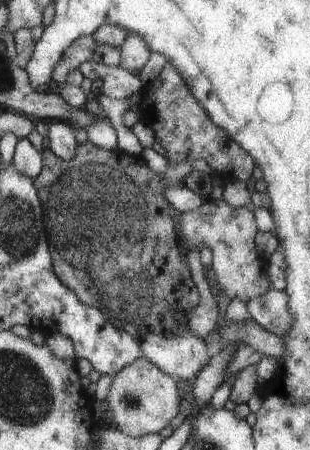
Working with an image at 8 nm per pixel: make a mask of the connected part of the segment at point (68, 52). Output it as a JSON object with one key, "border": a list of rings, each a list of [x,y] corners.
{"border":[[[94,34],[75,39],[60,56],[59,63],[53,70],[52,79],[59,85],[65,84],[70,71],[78,69],[83,62],[93,59],[97,44]]]}

